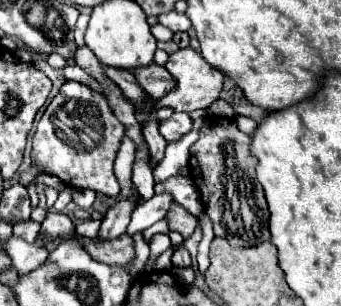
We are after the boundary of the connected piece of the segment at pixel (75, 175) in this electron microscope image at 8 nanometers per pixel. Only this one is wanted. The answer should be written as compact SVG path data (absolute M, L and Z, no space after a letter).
M64 82L38 122L32 138L32 164L42 172L58 176L66 186L90 188L116 198L120 194L120 184L112 168L122 138L124 126L116 120L100 92L80 82Z

